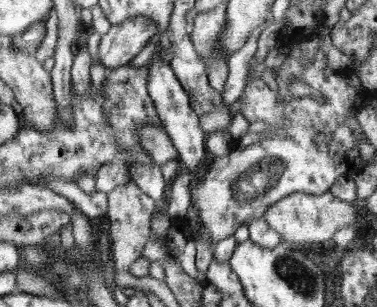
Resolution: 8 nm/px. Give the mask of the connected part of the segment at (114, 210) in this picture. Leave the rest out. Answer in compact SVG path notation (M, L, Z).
M132 178L110 191L107 198L107 214L111 220L109 236L112 241L110 246L111 252L113 252L112 260L118 271L128 272L132 263L142 256L142 250L150 239L150 220L154 208L156 208L156 202L145 192L142 192Z

